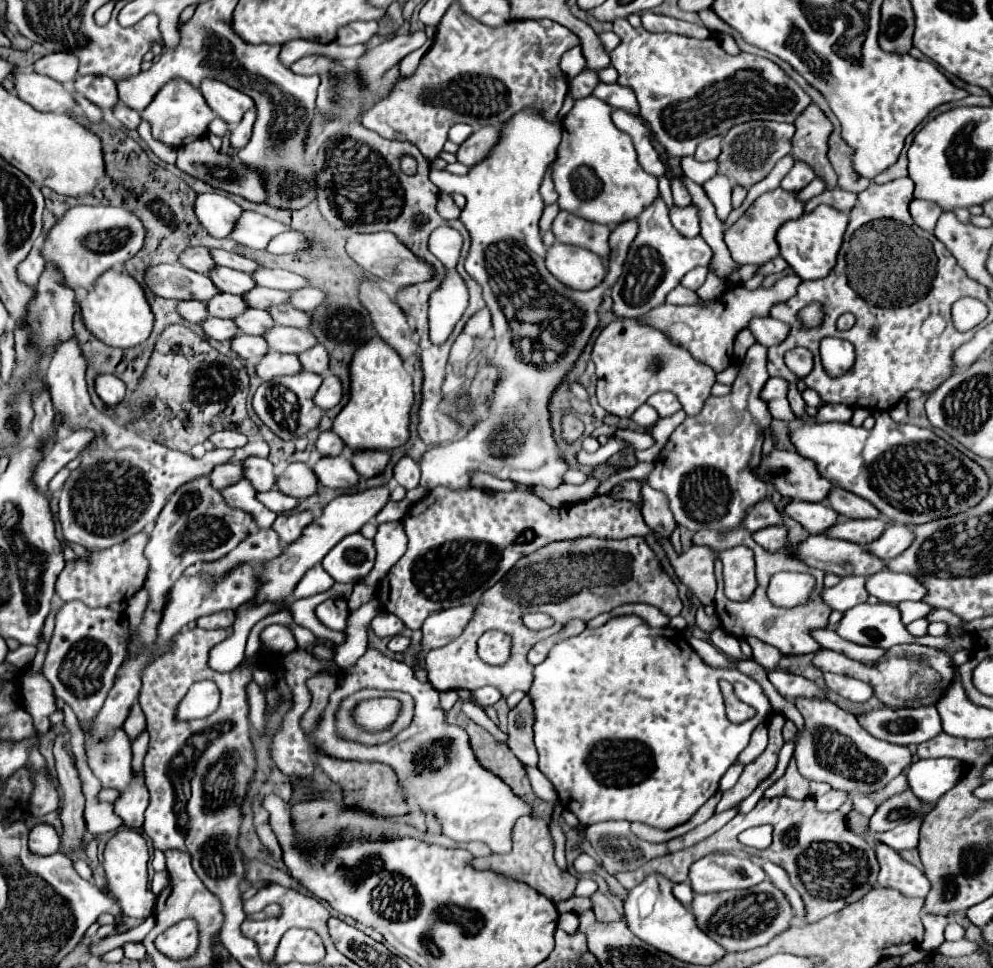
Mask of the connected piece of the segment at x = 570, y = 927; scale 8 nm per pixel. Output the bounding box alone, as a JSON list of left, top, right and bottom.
[559,913,579,933]

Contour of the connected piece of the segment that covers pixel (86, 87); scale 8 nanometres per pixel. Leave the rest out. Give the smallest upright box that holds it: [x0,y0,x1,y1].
[75,77,119,111]

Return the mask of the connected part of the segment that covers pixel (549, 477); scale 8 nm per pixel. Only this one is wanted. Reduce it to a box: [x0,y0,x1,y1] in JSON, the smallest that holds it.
[419,109,639,489]

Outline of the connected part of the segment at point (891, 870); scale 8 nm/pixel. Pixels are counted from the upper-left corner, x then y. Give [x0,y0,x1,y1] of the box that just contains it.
[877,845,929,897]

